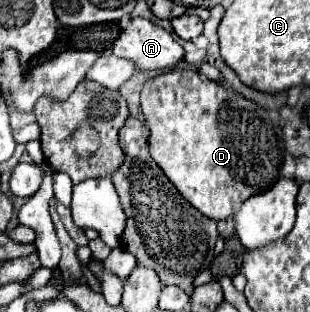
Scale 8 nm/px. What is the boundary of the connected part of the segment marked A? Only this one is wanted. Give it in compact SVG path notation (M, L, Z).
M134 17L124 27L112 45L112 53L132 59L140 71L144 69L170 69L184 59L184 49L174 37L148 19Z

